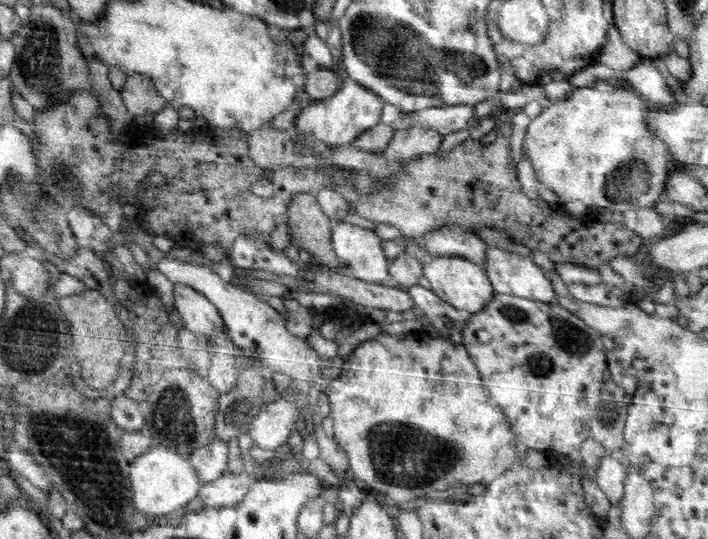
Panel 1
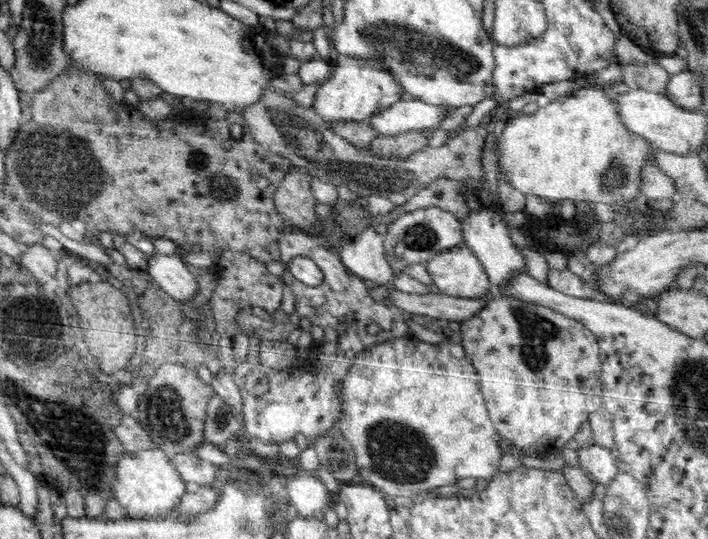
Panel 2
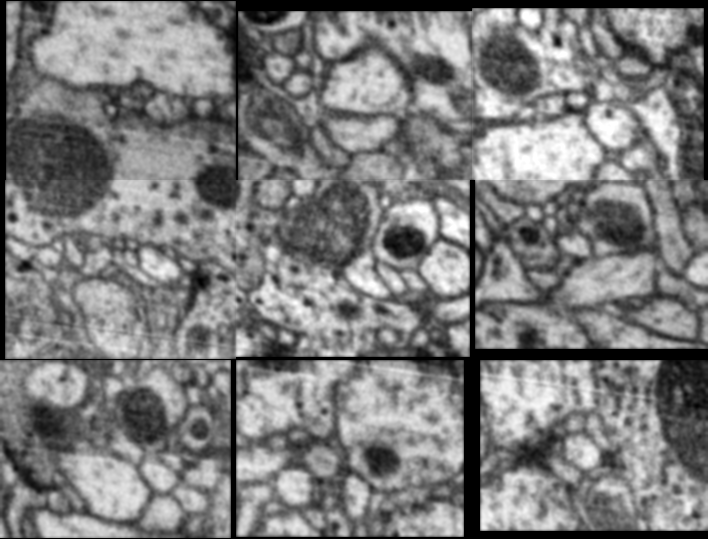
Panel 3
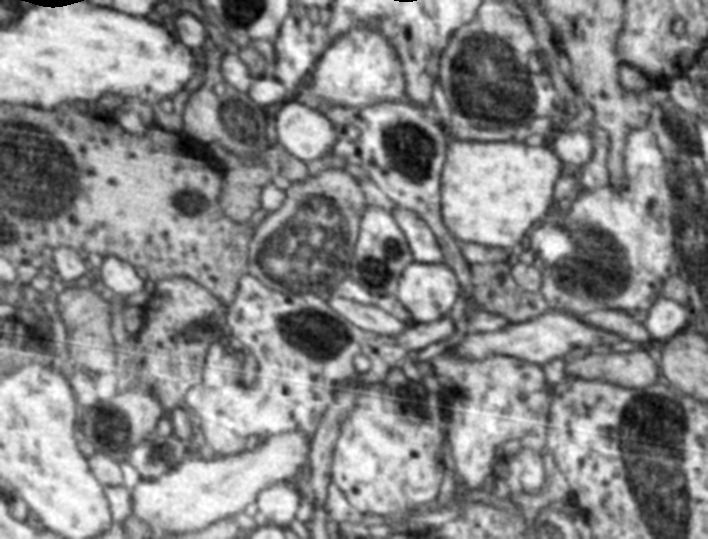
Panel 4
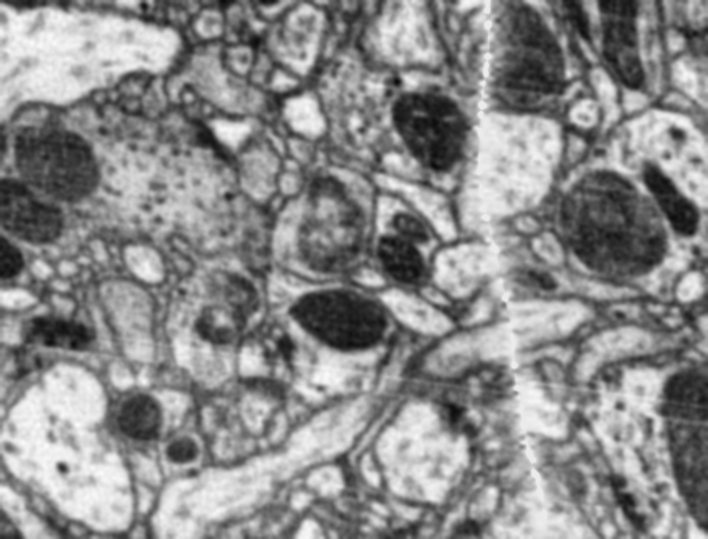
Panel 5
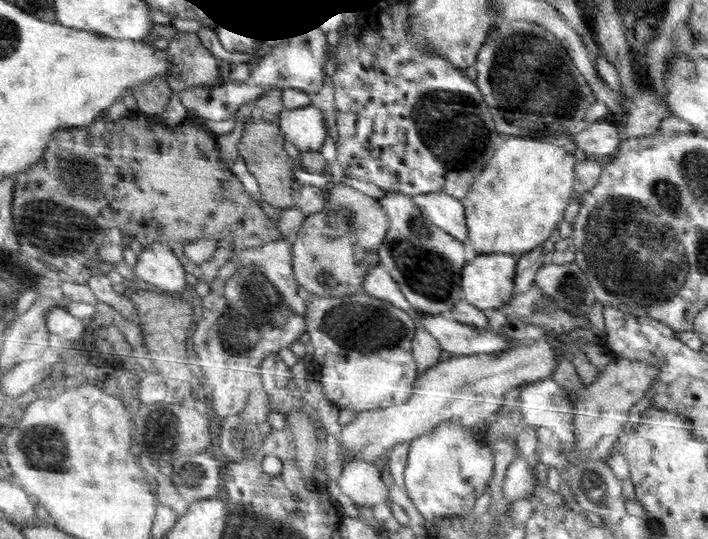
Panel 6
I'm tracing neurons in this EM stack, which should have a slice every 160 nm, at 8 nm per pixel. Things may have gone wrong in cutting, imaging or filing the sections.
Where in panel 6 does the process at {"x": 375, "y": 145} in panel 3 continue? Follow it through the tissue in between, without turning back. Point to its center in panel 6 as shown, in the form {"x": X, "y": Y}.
{"x": 305, "y": 128}

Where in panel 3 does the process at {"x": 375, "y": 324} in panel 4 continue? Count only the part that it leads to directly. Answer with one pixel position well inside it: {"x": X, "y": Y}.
{"x": 360, "y": 270}

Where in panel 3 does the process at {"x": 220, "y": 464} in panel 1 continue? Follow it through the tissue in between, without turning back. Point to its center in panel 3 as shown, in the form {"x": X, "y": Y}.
{"x": 162, "y": 479}

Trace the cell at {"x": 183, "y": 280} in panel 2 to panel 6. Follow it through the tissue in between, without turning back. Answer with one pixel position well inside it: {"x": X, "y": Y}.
{"x": 157, "y": 264}

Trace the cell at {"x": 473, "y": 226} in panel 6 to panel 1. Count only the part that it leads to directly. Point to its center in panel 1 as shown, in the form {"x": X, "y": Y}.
{"x": 594, "y": 147}

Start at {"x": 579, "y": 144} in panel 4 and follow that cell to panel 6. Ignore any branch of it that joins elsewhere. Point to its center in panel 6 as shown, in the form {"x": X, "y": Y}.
{"x": 599, "y": 140}

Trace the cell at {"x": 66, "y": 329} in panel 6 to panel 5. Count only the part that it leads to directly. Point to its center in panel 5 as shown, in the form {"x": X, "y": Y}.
{"x": 12, "y": 298}

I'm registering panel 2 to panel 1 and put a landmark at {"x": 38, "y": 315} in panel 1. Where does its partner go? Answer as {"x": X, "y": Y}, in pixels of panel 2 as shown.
{"x": 35, "y": 307}

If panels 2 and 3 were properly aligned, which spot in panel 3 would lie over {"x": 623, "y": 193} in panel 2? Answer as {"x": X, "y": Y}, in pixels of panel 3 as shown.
{"x": 616, "y": 188}

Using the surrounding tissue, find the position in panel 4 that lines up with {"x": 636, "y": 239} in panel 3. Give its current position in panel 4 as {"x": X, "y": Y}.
{"x": 604, "y": 278}

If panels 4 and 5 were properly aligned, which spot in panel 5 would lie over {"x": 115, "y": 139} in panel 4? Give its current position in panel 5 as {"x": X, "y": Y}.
{"x": 140, "y": 133}

